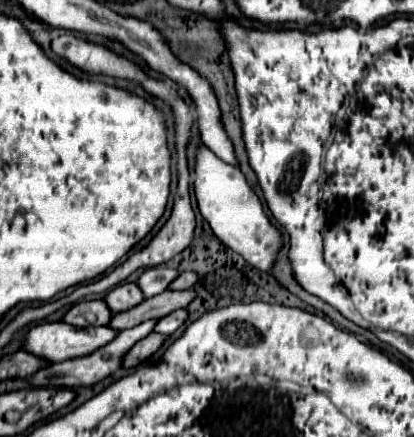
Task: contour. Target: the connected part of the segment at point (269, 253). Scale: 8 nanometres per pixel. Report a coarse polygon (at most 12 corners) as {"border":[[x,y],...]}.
{"border":[[202,145],[194,191],[226,247],[274,269],[284,237],[242,171]]}

